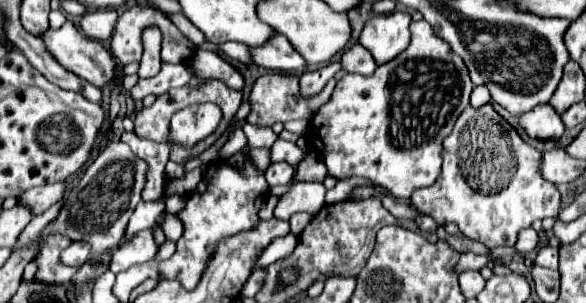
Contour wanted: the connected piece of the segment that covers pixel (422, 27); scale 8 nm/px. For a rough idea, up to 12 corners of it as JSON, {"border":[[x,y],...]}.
{"border":[[410,23],[312,117],[332,177],[430,187],[468,107],[464,61]]}

